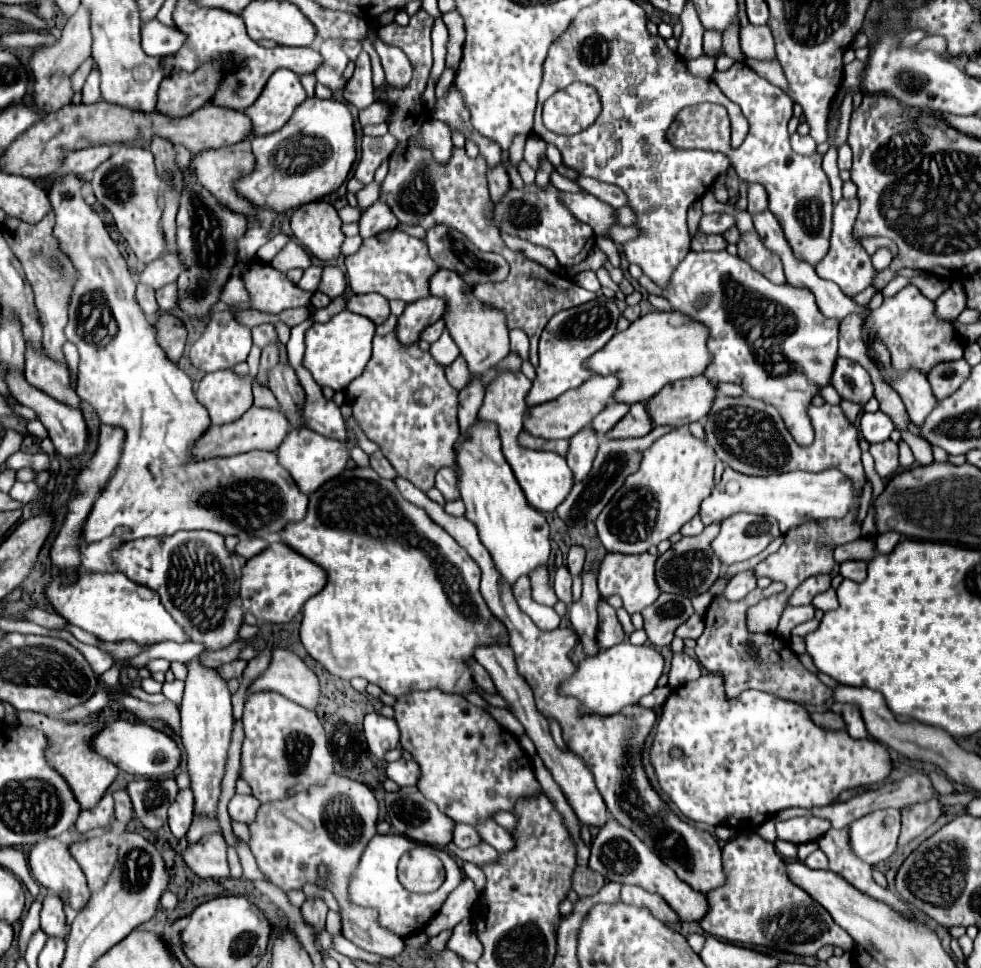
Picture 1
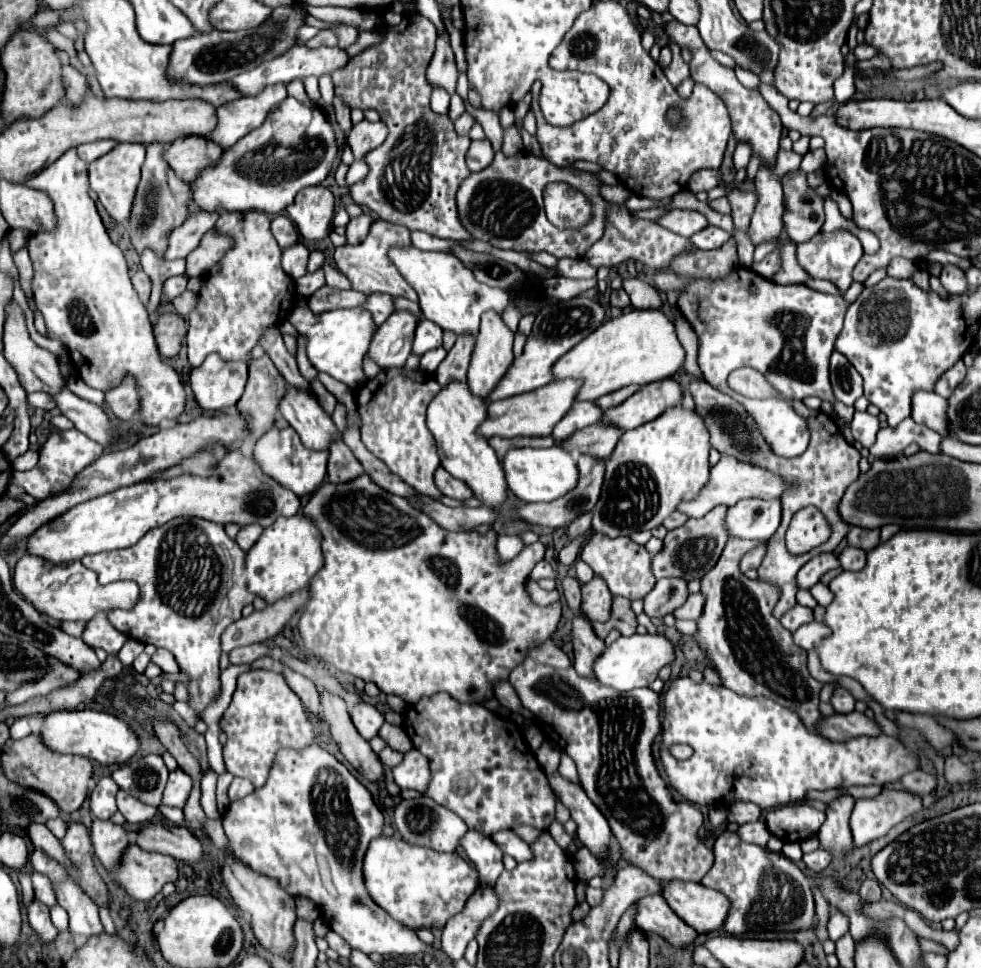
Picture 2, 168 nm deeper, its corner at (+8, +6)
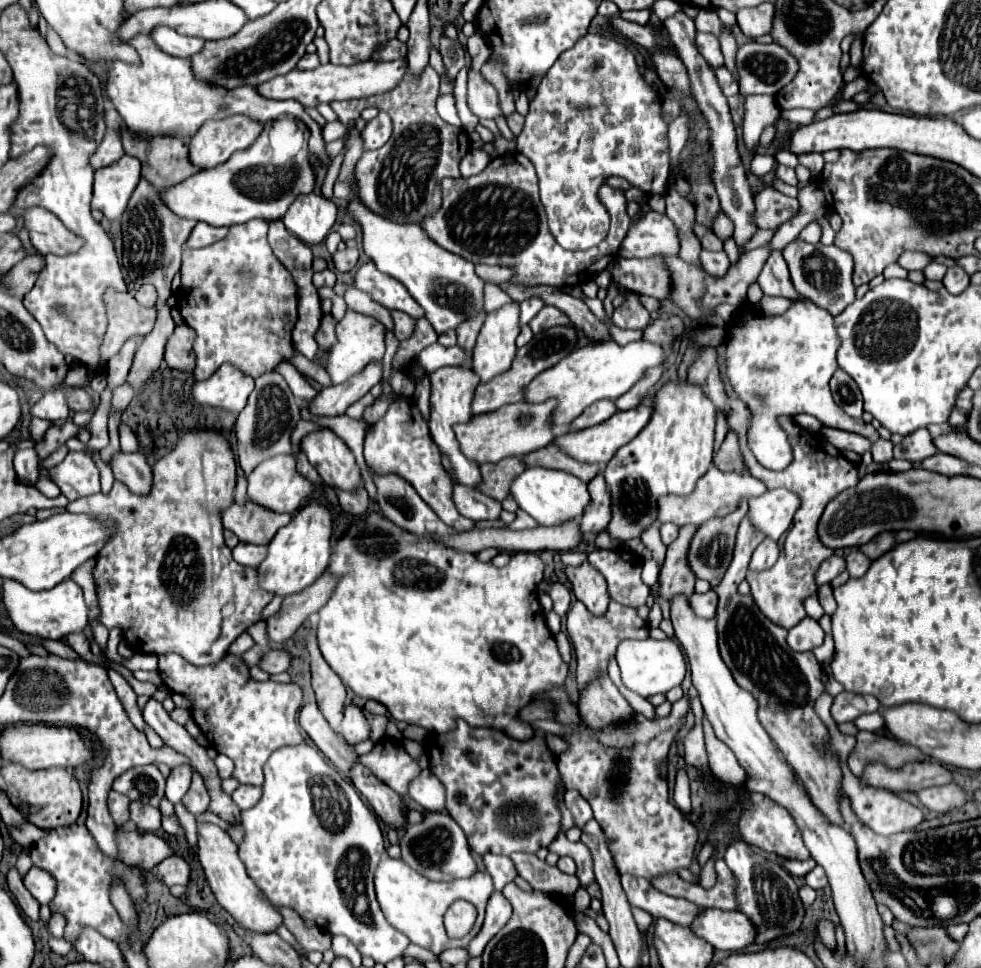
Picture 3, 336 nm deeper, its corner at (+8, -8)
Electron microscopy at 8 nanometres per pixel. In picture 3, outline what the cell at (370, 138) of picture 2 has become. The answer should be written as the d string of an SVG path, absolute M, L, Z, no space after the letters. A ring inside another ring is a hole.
M380 112L374 120L368 122L368 126L362 132L364 138L364 150L376 150L388 142L392 134L392 120L386 112Z

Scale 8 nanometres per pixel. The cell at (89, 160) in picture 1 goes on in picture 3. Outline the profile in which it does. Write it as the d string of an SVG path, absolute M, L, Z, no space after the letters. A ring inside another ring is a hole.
M108 130L102 144L98 146L96 154L92 156L90 164L92 164L92 168L102 168L102 166L116 162L122 156L124 156L124 148L122 148L122 142L120 142L120 134L114 132L114 130Z

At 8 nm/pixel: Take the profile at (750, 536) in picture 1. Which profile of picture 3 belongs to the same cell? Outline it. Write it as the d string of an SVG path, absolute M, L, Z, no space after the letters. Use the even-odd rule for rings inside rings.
M768 490L762 496L750 500L750 520L768 538L778 540L788 530L798 504L798 496L794 496L790 490Z

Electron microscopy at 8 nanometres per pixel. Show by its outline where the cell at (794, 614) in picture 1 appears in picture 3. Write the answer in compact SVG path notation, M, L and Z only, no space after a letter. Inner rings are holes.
M806 616L802 622L798 622L794 628L788 630L788 646L798 652L812 650L820 646L824 640L824 630L820 628L818 620Z

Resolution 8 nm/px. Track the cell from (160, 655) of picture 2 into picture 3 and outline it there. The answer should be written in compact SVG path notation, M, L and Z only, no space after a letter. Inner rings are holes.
M162 654L160 658L160 666L158 666L158 674L162 676L164 684L168 690L184 694L190 698L192 702L192 718L198 724L198 728L202 730L202 734L208 738L208 742L212 742L214 750L220 754L226 754L228 758L234 760L234 778L240 780L240 784L252 784L252 786L260 786L264 776L262 776L262 766L266 764L268 756L282 746L290 746L290 744L300 744L302 738L302 730L298 726L298 712L302 708L302 688L298 684L278 684L278 682L258 682L254 678L250 678L248 666L240 656L234 654L226 654L222 660L218 660L218 664L208 664L206 668L198 668L186 660L182 660L182 656L178 654Z

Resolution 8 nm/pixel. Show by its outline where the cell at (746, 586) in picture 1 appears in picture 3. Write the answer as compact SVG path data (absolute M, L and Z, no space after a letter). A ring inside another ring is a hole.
M764 538L764 542L760 542L758 548L754 550L750 570L766 570L766 568L770 568L778 560L778 554L780 554L778 542Z

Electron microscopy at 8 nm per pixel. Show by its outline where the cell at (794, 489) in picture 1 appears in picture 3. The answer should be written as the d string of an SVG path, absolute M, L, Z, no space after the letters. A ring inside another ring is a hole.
M710 468L706 472L706 476L702 476L702 480L698 480L694 492L690 496L662 496L662 500L658 500L658 522L672 522L678 526L684 524L704 524L706 520L714 518L714 516L726 516L730 512L736 510L740 498L744 496L760 496L764 494L764 484L762 480L754 478L754 476L740 476L740 474L724 474L718 468Z

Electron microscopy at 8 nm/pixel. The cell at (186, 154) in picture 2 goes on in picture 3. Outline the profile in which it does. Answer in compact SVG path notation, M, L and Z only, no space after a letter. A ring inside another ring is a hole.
M122 136L124 152L142 162L142 178L154 188L174 186L200 168L188 160L188 144L180 138L152 136L150 140L134 140L134 136Z

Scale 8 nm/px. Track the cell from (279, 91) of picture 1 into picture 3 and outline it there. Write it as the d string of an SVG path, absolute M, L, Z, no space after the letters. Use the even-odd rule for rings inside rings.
M232 116L226 120L208 120L188 140L190 162L202 170L226 162L234 152L250 148L260 136L262 124L246 118Z

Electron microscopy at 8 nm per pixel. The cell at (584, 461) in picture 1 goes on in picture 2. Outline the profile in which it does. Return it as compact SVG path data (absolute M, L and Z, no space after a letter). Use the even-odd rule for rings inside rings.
M578 402L570 408L570 412L556 424L552 438L554 442L560 446L562 442L566 442L566 438L570 438L576 430L586 428L590 424L594 424L598 418L602 416L602 410L594 404L594 402Z

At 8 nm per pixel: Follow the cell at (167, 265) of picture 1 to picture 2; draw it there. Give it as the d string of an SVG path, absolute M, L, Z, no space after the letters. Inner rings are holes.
M198 210L188 216L188 220L170 232L168 236L168 248L164 250L164 260L176 260L186 258L194 246L198 246L200 238L216 224L218 212L204 212Z

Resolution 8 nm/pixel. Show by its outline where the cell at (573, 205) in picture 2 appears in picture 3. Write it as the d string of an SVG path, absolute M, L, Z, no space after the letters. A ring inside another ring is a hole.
M588 32L574 48L562 52L530 98L524 128L516 136L518 152L522 152L538 172L540 198L548 214L550 232L562 248L588 250L605 239L610 216L599 200L598 190L606 178L622 176L648 196L666 194L672 170L666 130L668 126L660 114L660 96L644 82L634 54L624 44L610 36Z

